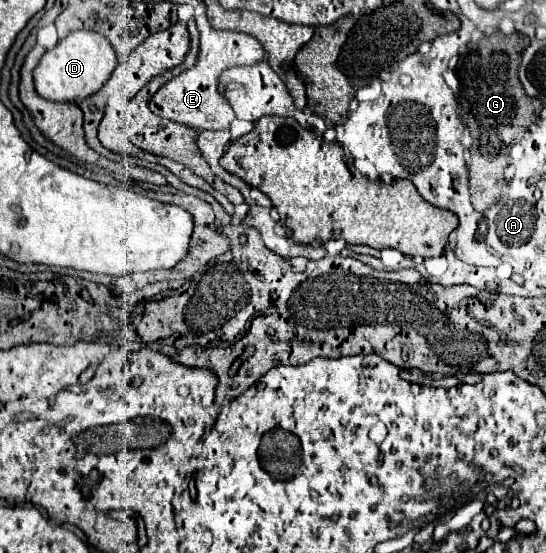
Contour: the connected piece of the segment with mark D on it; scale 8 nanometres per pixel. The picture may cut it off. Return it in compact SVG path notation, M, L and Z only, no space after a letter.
M91 30L71 32L67 38L43 54L37 68L33 70L35 92L51 102L75 102L95 94L109 78L117 64L113 46L105 36Z

